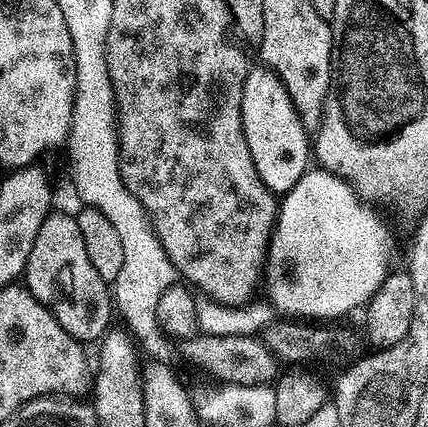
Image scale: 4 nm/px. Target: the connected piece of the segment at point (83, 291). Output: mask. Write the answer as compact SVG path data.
M56 209L48 214L46 221L42 221L42 229L38 229L38 237L34 237L34 249L30 249L22 279L31 295L55 317L58 325L81 344L88 345L91 339L99 340L109 330L111 323L108 322L114 318L113 296L109 284L104 283L94 265L90 265L75 214L67 215Z

